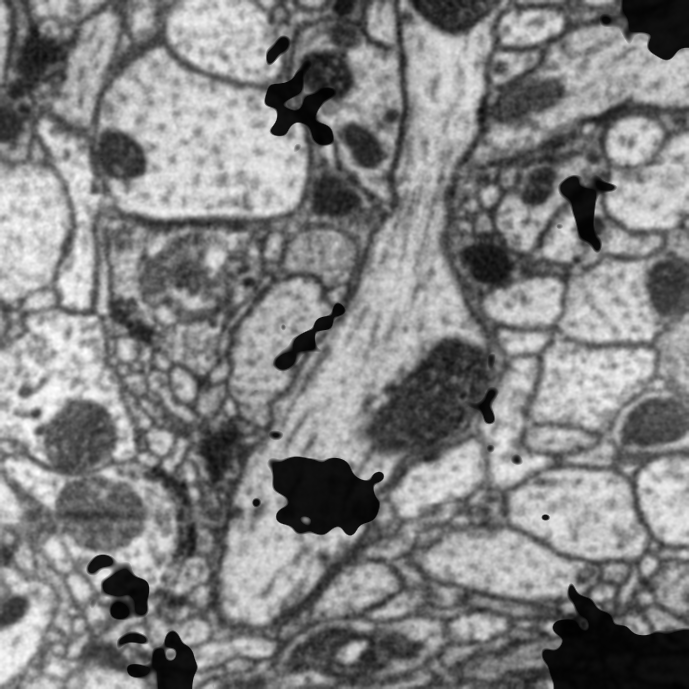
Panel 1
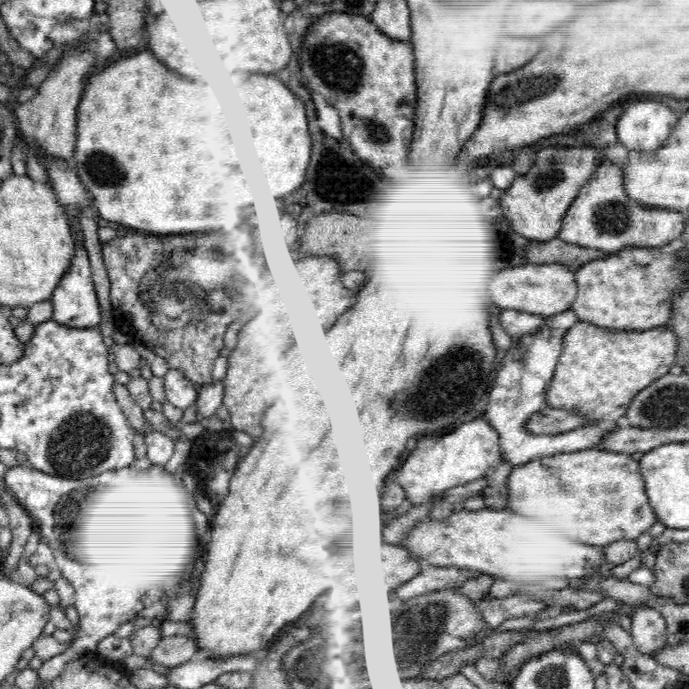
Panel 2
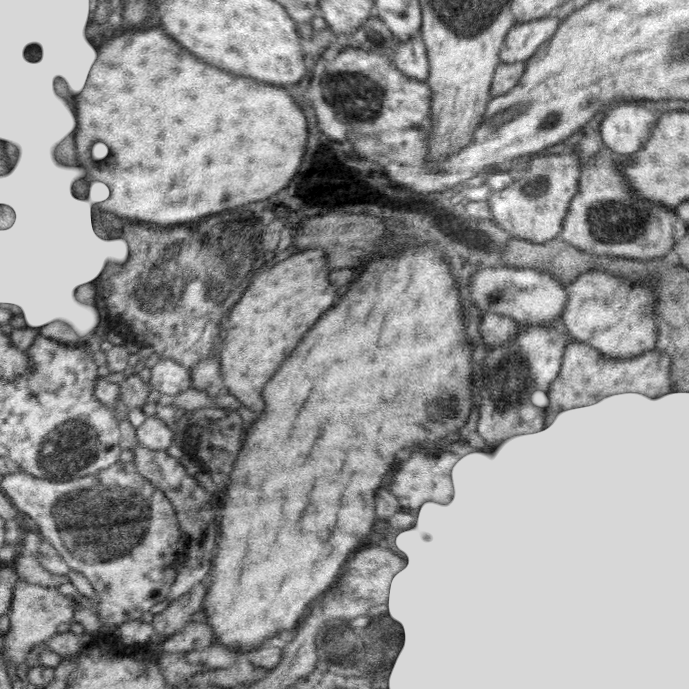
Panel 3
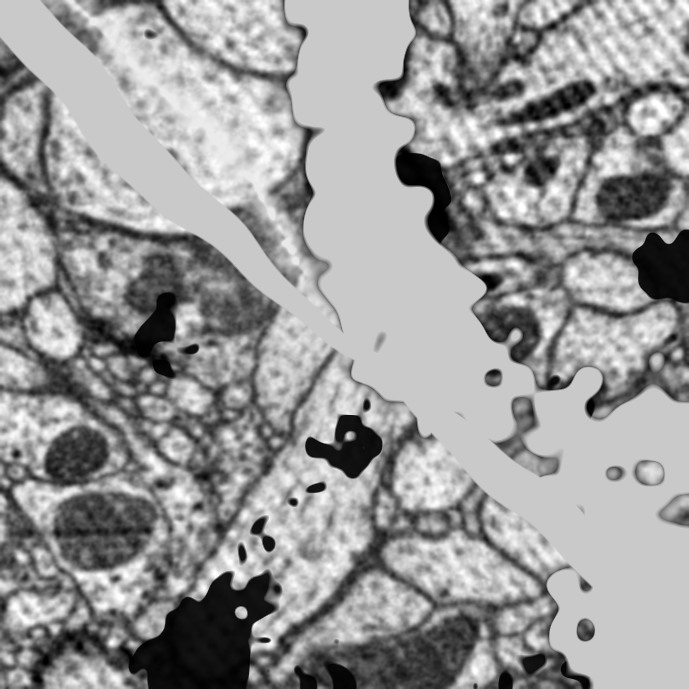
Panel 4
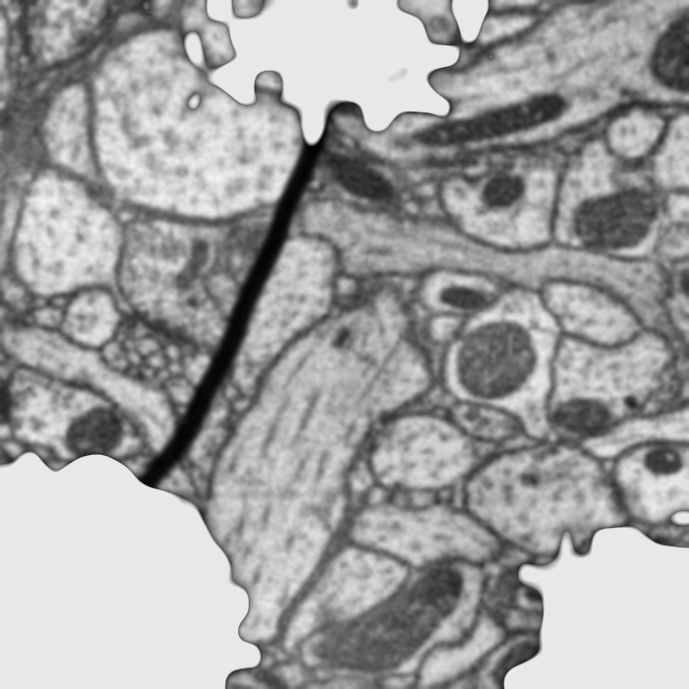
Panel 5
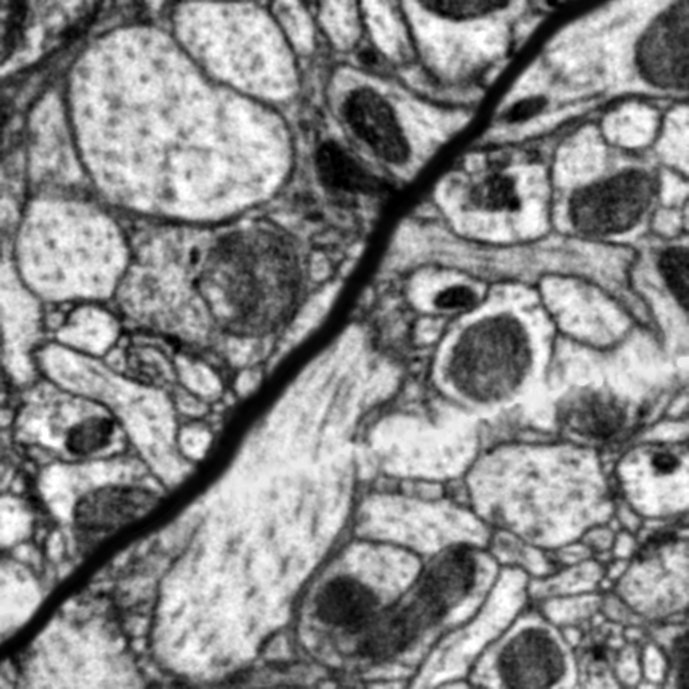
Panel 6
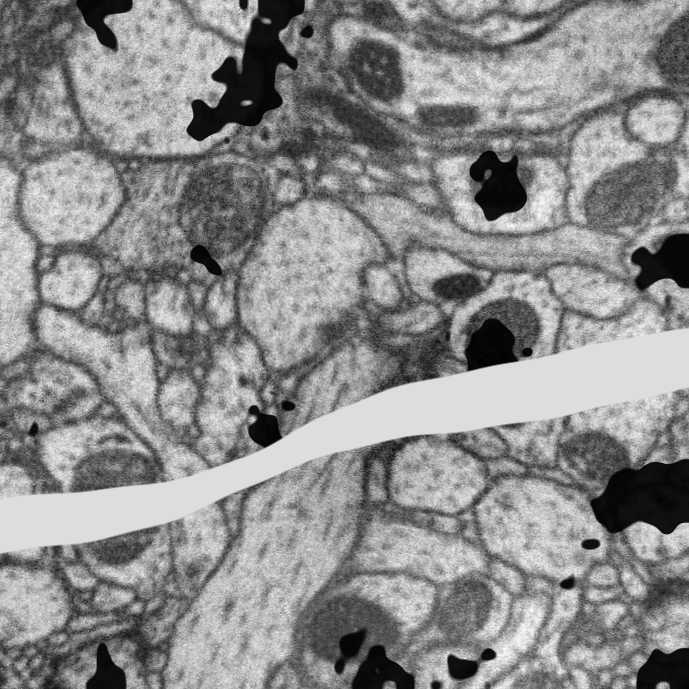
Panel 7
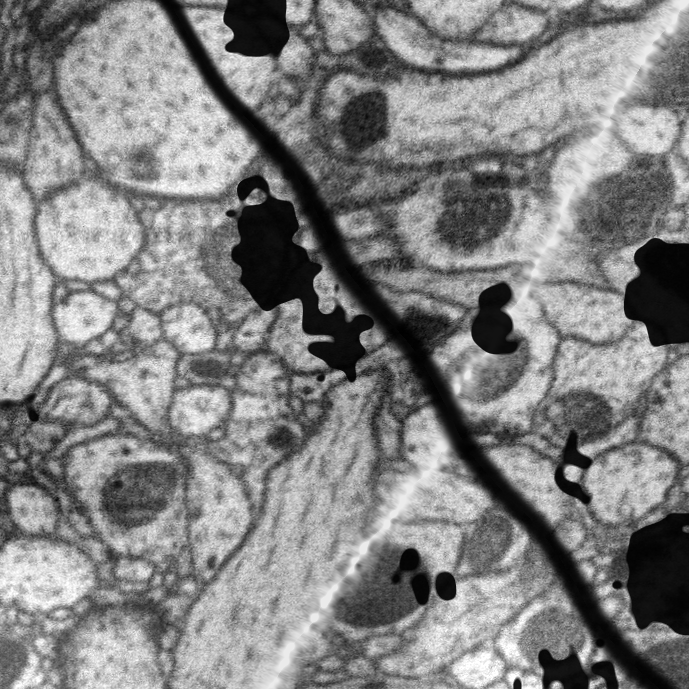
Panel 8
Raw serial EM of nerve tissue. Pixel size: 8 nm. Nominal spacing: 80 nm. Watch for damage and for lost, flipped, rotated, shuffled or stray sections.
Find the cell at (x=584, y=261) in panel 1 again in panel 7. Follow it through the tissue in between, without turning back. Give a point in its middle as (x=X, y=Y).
(x=619, y=186)

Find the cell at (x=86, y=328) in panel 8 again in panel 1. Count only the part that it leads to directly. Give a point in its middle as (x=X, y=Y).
(x=71, y=154)

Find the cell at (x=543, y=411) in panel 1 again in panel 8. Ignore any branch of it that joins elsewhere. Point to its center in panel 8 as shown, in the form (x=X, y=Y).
(x=593, y=388)

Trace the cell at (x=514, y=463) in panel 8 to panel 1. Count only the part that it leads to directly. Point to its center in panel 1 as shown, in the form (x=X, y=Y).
(x=588, y=514)

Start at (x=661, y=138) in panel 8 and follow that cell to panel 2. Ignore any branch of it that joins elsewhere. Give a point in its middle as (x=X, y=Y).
(x=644, y=126)

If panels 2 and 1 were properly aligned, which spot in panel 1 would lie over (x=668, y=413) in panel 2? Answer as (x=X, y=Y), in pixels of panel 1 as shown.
(x=656, y=427)

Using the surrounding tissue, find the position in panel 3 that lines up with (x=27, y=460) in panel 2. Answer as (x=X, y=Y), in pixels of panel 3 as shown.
(x=18, y=468)

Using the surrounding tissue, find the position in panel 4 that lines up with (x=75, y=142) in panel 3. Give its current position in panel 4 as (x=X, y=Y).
(x=46, y=151)

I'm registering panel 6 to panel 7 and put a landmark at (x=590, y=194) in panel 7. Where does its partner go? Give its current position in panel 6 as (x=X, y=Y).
(x=576, y=199)

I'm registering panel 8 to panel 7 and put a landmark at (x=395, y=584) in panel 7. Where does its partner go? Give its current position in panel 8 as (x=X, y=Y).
(x=419, y=535)

